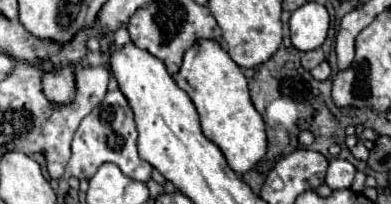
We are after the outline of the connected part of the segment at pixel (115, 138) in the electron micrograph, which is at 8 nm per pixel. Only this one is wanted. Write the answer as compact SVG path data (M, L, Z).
M119 89L109 91L105 99L81 121L71 143L71 159L65 167L65 177L91 179L95 171L109 161L119 165L121 171L131 179L137 179L137 181L149 179L151 165L137 155L137 129L135 129L133 109L129 107L129 101Z

